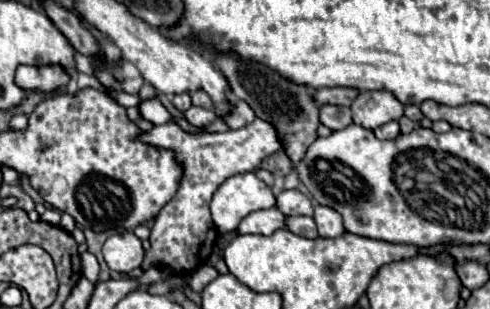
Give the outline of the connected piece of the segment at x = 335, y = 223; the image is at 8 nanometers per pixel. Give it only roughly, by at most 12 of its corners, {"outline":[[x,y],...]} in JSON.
{"outline":[[317,204],[313,220],[319,236],[337,238],[345,232],[339,212]]}

